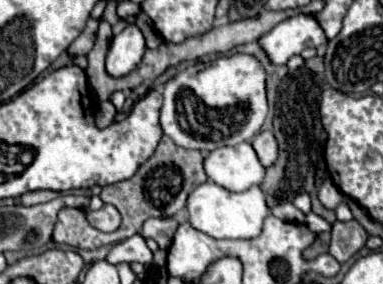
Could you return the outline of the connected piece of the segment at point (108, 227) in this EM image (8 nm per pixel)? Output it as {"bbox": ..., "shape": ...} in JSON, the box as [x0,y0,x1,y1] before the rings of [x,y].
{"bbox":[87,204,121,232],"shape":[[[105,204],[101,210],[87,212],[87,222],[101,232],[115,232],[121,226],[121,214],[111,204]]]}

